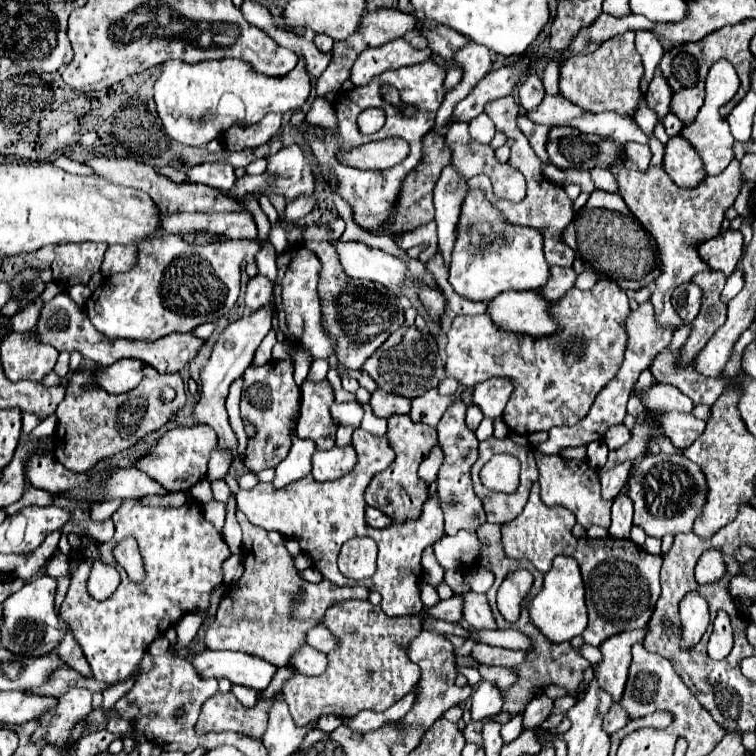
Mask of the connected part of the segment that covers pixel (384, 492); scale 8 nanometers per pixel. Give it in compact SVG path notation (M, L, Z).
M395 416L395 418L389 418L387 436L389 436L391 446L395 448L397 458L387 470L375 474L375 478L365 490L365 502L369 506L377 504L377 508L383 514L387 514L393 522L415 520L421 516L421 508L425 500L429 498L429 486L419 478L417 468L423 462L423 458L429 456L429 450L433 448L437 440L437 430L427 424L415 424L409 416Z

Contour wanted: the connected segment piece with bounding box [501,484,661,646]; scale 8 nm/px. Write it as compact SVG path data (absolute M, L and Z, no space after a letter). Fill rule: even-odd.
M539 484L531 488L529 502L525 510L511 522L503 524L503 550L509 558L529 560L539 572L547 572L557 554L573 556L583 574L587 590L587 610L589 626L583 632L583 640L591 646L599 646L605 638L623 632L645 628L649 622L655 602L659 598L659 570L661 556L649 554L645 548L637 546L629 538L575 538L573 536L575 518L565 508L549 508L541 502Z

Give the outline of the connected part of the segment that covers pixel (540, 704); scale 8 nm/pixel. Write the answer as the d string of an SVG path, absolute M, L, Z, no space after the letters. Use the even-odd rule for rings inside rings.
M545 694L535 696L535 698L527 704L527 708L525 708L525 712L523 712L523 726L525 726L527 730L537 728L539 724L543 724L543 722L549 718L551 710L553 710L553 700L551 700L551 698L547 698Z

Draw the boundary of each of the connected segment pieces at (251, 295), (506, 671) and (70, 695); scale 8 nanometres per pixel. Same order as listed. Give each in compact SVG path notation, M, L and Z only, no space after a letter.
M257 274L247 284L245 304L251 312L255 312L259 310L259 306L267 306L271 302L271 294L273 294L273 284L263 274Z
M479 666L479 672L483 676L483 680L493 682L499 690L509 690L517 680L517 672L513 668L503 668L503 666Z
M73 688L67 694L59 696L59 704L55 710L39 718L41 726L37 728L35 736L39 740L45 738L49 744L65 746L69 744L67 736L73 724L85 718L89 712L91 712L91 692L83 688Z

